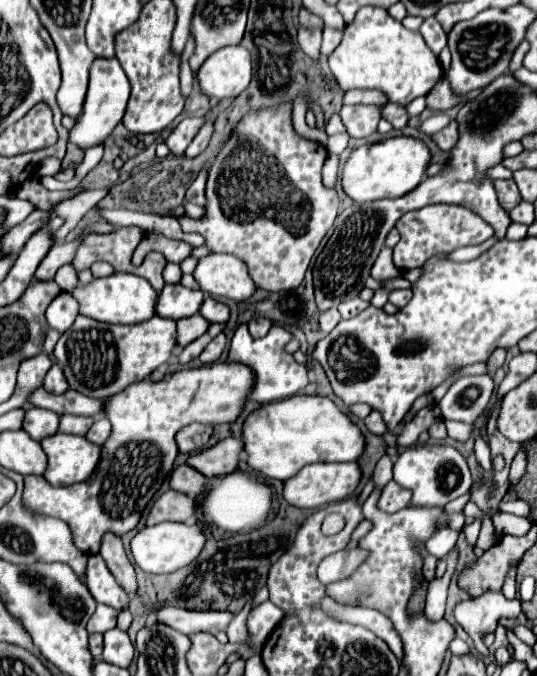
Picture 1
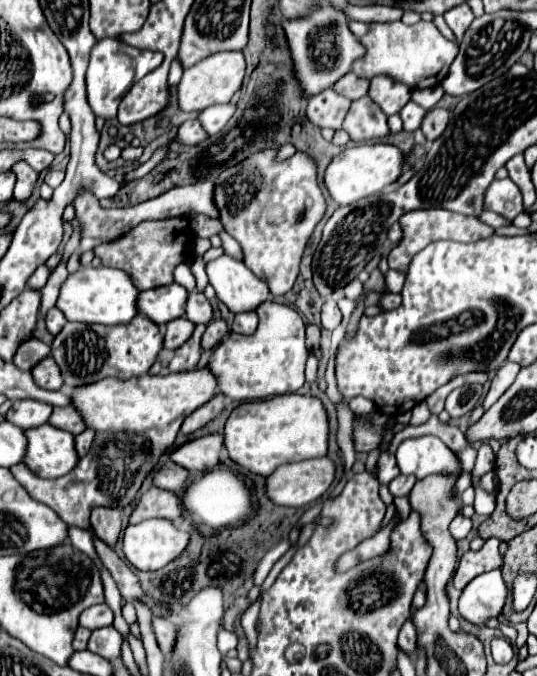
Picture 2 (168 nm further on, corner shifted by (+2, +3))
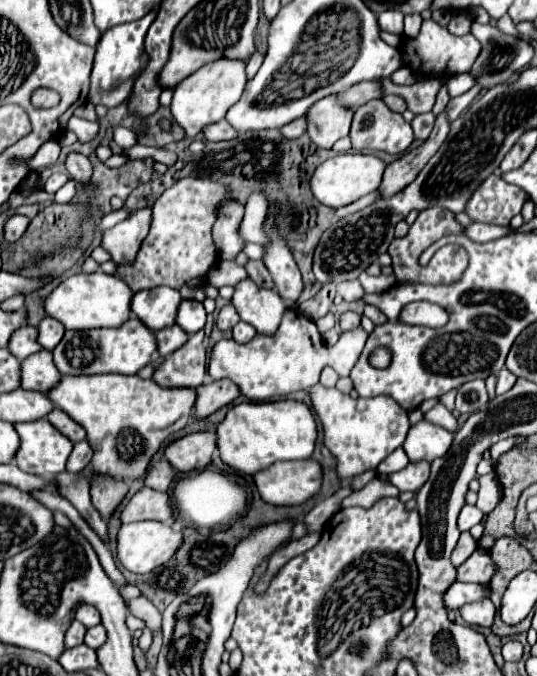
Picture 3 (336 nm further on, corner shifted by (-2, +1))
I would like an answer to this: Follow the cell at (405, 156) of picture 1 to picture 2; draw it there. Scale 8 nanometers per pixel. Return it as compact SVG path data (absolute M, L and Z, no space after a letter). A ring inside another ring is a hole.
M366 143L366 145L346 147L340 155L336 155L328 163L324 171L324 185L338 205L348 205L392 185L402 173L402 163L404 163L404 153L394 145Z

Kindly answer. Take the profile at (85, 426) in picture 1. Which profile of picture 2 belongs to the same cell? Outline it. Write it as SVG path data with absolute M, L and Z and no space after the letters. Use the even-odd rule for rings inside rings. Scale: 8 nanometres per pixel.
M208 369L170 375L140 375L130 377L128 381L106 377L104 381L84 385L72 391L74 407L54 407L48 419L54 427L70 431L72 435L82 433L86 427L96 431L92 449L78 461L76 469L56 479L42 479L34 475L24 467L24 463L12 465L10 471L32 499L54 509L64 523L88 529L92 507L126 507L132 503L142 481L154 469L160 455L172 447L182 421L216 393L218 385Z

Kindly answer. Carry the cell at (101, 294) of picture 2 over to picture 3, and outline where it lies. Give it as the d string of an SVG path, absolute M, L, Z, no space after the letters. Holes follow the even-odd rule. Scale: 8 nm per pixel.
M76 273L64 279L46 299L46 313L58 319L66 329L96 329L96 327L118 327L124 325L130 317L132 289L116 275L96 273Z

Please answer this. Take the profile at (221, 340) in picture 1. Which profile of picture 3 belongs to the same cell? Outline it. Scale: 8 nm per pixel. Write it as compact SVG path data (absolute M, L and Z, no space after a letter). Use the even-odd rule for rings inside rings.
M226 305L226 307L220 311L218 319L216 319L216 327L218 327L220 331L228 331L228 329L232 329L238 321L240 321L240 317L238 317L236 309L234 309L232 305Z

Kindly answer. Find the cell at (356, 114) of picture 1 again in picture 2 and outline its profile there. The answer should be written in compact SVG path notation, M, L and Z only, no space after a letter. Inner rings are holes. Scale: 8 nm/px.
M362 97L352 103L342 129L354 143L382 139L390 133L386 113L370 97Z

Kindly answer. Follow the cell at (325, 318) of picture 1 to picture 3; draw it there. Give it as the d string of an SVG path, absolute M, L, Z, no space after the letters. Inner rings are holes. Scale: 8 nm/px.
M346 311L346 313L340 315L338 325L340 325L342 331L348 331L348 329L352 329L352 327L358 327L358 325L360 325L360 315L356 315L354 311Z

